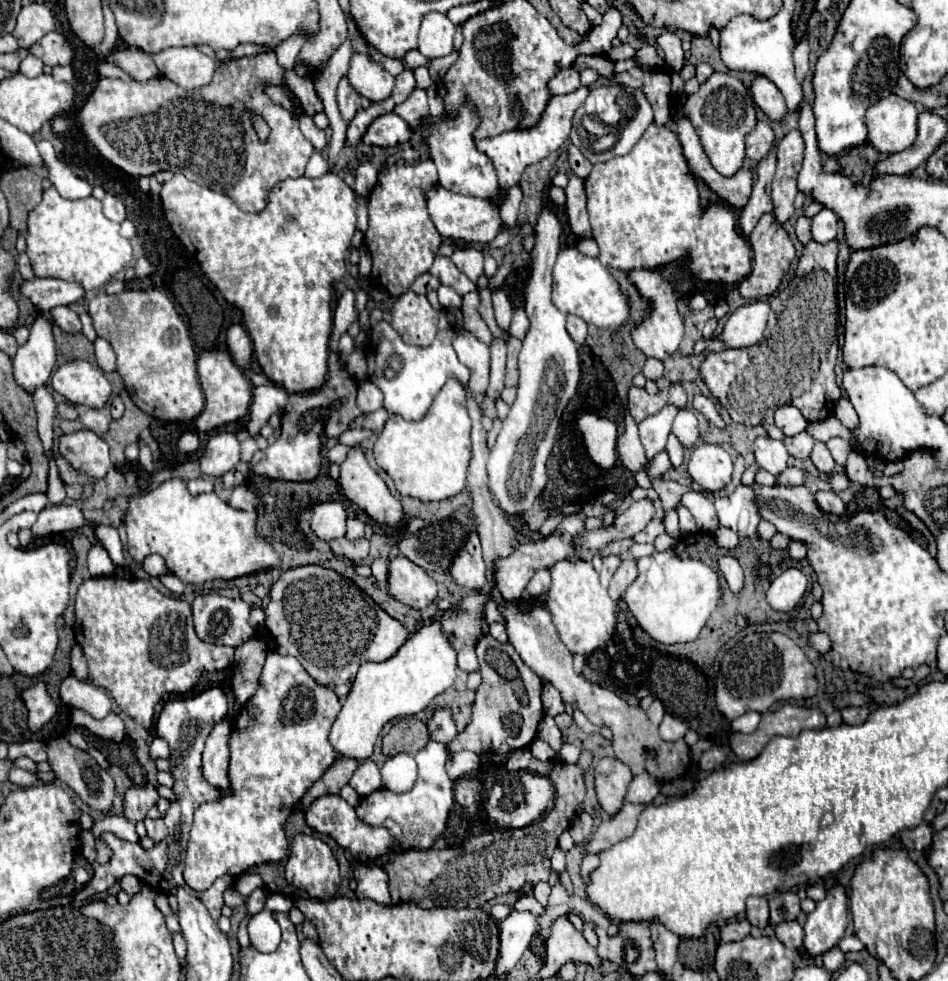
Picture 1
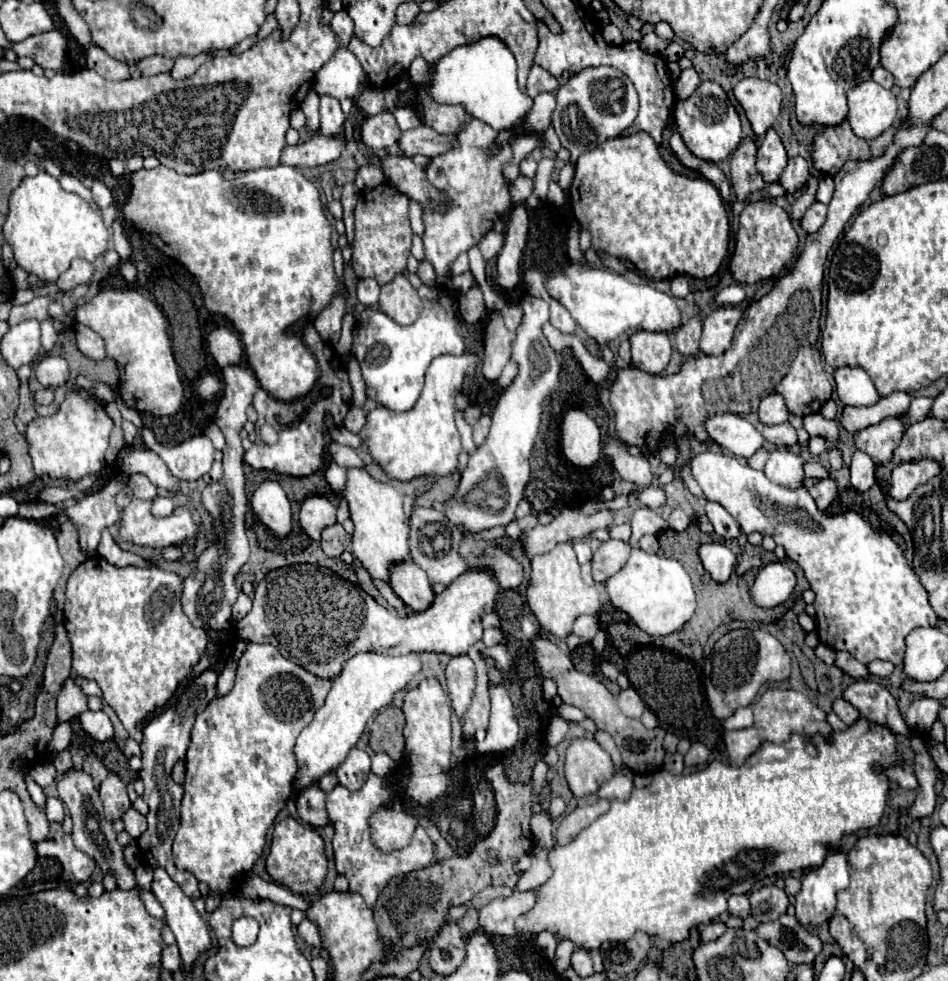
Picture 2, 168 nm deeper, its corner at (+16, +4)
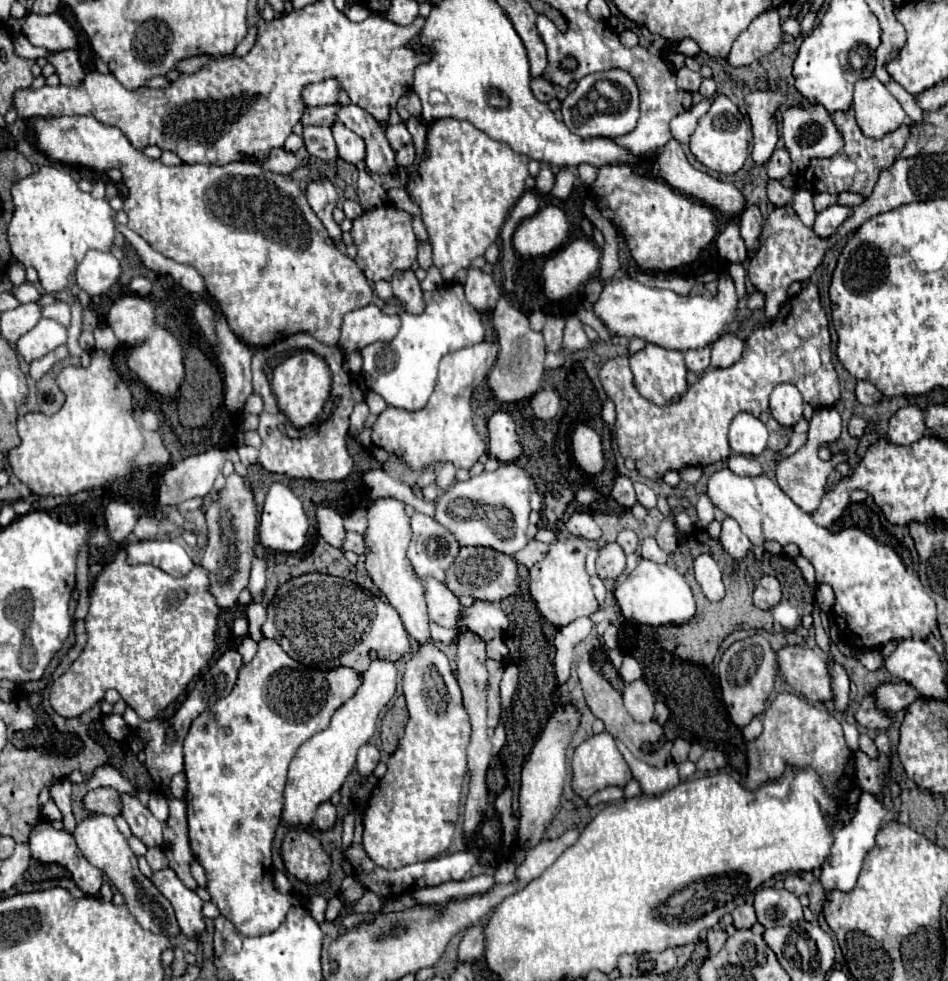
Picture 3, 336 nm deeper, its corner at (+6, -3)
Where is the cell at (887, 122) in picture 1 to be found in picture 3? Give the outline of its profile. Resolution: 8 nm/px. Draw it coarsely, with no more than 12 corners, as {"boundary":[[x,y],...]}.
{"boundary":[[874,76],[854,84],[862,132],[884,136],[906,122],[900,102]]}

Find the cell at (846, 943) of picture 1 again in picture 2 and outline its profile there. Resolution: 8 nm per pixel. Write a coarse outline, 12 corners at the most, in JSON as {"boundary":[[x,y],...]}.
{"boundary":[[796,917],[760,923],[756,933],[792,963],[814,961],[818,935]]}

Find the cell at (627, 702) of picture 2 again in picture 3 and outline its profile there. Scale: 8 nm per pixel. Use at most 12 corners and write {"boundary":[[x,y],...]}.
{"boundary":[[638,678],[624,688],[624,706],[636,722],[654,716],[656,690]]}

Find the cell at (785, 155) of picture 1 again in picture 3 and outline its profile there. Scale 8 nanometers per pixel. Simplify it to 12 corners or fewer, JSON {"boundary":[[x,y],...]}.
{"boundary":[[776,148],[766,164],[768,176],[782,180],[790,172],[790,154]]}

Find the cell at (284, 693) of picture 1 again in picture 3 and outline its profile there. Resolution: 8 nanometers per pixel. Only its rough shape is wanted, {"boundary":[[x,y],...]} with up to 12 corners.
{"boundary":[[262,638],[184,740],[220,914],[274,932],[288,764],[362,684]]}

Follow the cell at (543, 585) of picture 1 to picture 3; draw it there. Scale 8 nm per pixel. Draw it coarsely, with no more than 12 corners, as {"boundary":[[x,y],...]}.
{"boundary":[[464,546],[446,570],[456,596],[500,602],[518,590],[502,552]]}

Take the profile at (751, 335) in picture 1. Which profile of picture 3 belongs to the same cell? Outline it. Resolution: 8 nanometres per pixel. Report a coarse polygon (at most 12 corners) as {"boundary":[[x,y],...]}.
{"boundary":[[732,334],[712,344],[712,368],[742,358],[744,342]]}

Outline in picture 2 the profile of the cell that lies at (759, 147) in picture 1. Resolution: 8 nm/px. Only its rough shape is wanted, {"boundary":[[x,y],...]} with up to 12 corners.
{"boundary":[[746,137],[730,161],[738,201],[766,183],[756,163],[756,141]]}

